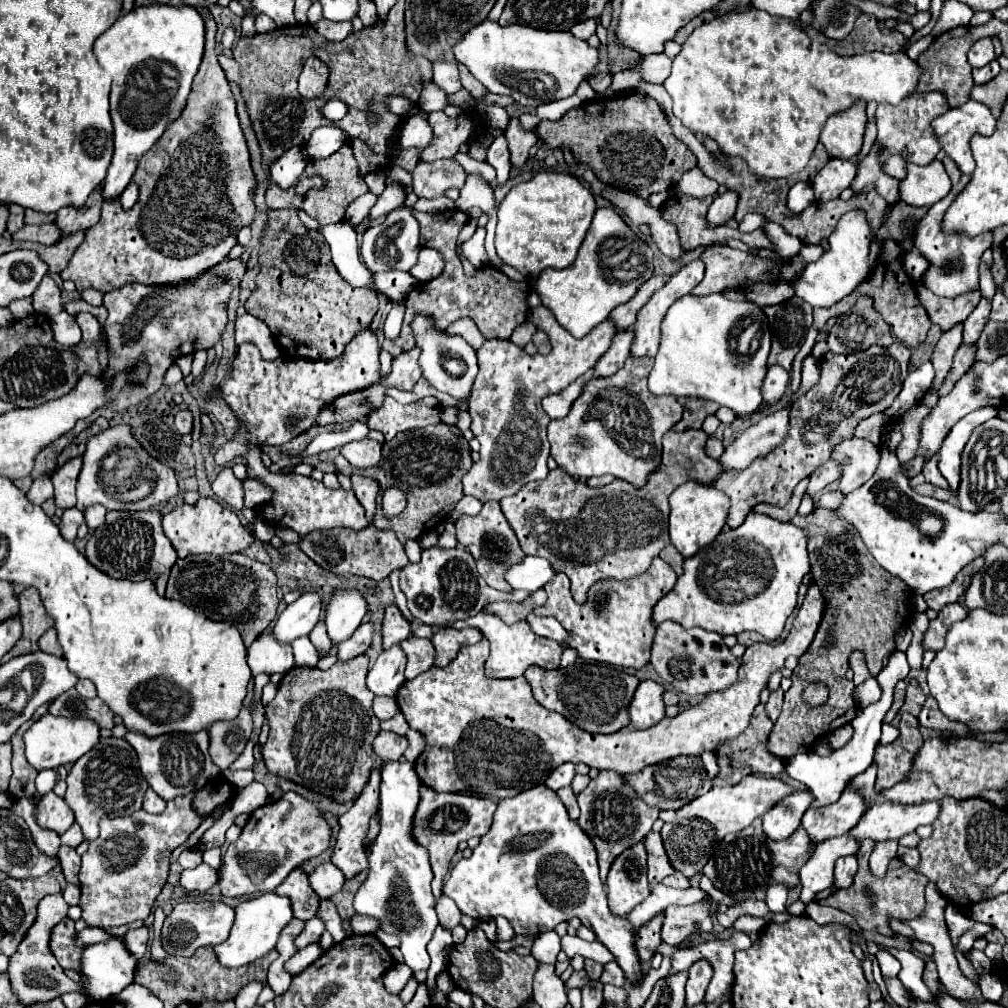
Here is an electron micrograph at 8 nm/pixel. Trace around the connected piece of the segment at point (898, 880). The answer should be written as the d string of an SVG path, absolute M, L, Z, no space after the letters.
M870 839L859 840L860 850L856 854L858 858L858 872L856 878L852 882L850 888L846 890L836 890L836 894L828 896L828 900L822 900L824 906L832 906L838 908L842 912L848 912L856 918L858 926L862 930L878 930L882 936L894 936L892 928L890 928L890 920L912 920L918 918L924 911L924 886L926 886L926 878L922 878L922 874L918 874L916 870L908 868L902 858L896 856L894 862L890 862L888 872L884 878L876 878L868 865L870 853L874 849L876 842Z

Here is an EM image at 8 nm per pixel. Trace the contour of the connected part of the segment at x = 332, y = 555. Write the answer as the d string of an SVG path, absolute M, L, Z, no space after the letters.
M374 524L366 530L346 530L346 528L330 528L330 530L314 530L300 536L298 548L320 568L336 574L336 576L364 576L372 580L384 580L392 570L404 568L408 564L404 546L396 538L394 530L380 530Z

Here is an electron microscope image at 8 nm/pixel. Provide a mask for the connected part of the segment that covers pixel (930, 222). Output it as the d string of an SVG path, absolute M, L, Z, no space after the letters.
M962 176L960 182L956 186L952 186L948 196L942 198L940 202L936 202L928 210L928 214L922 218L922 222L920 222L918 230L916 230L914 246L930 262L930 268L924 274L924 286L930 288L934 294L938 294L941 297L955 298L969 291L979 290L978 278L980 278L980 274L978 274L978 266L980 266L980 256L984 254L984 250L988 250L992 246L992 232L978 234L978 236L966 236L962 232L952 232L952 234L942 232L942 218L944 218L948 206L964 190L964 186L968 182L970 182L970 176Z

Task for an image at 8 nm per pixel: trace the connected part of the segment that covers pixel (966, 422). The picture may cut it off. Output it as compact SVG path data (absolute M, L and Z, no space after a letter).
M984 406L974 412L971 412L966 418L962 418L952 430L950 434L946 436L942 448L940 448L940 462L938 462L938 468L942 472L942 476L948 480L948 486L950 490L956 494L958 490L958 484L960 484L960 454L970 438L970 432L980 426L982 422L990 420L996 416L996 408L992 406Z

